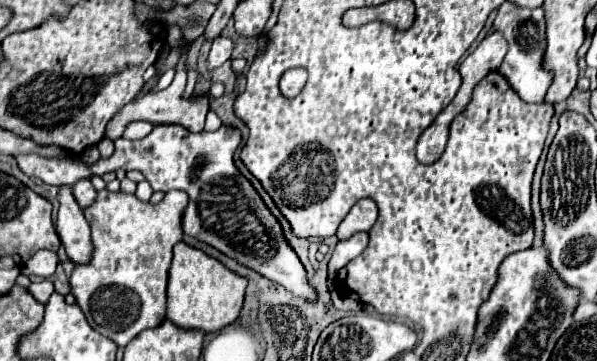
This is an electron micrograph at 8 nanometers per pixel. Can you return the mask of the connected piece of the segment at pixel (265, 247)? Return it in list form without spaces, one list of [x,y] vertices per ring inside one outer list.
[[[156,125],[152,133],[140,141],[116,139],[114,145],[116,151],[108,159],[98,159],[94,165],[86,165],[77,157],[50,159],[38,153],[16,155],[16,161],[20,171],[30,177],[38,177],[54,187],[72,187],[80,179],[104,175],[106,171],[136,169],[144,173],[154,191],[186,191],[190,197],[186,213],[182,217],[182,229],[186,235],[192,235],[198,241],[216,247],[238,263],[292,290],[298,297],[316,299],[316,291],[308,284],[306,271],[296,253],[288,247],[276,217],[264,207],[254,187],[234,167],[234,149],[238,149],[240,145],[238,129],[222,125],[214,133],[190,133],[178,125]]]

